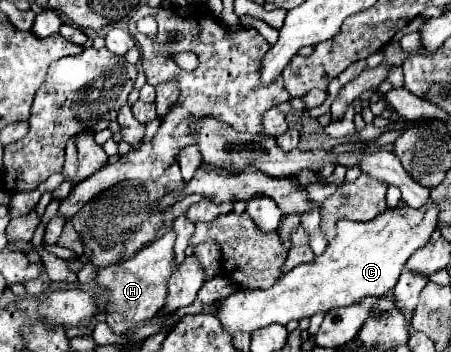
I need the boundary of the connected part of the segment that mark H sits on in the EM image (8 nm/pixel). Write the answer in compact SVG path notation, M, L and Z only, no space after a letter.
M170 230L162 238L144 246L132 258L122 260L114 266L100 268L96 282L110 294L106 302L106 322L116 334L126 334L138 322L154 318L156 312L166 304L168 280L180 268L180 264L176 264L174 260L174 240L176 232Z

